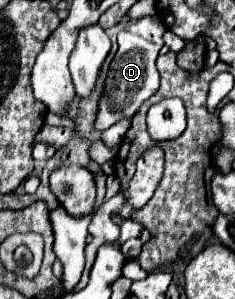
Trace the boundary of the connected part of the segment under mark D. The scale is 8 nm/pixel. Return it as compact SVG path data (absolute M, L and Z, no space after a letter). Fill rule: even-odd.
M143 17L137 23L119 31L117 35L119 49L111 61L109 73L105 77L105 89L101 93L97 107L97 117L95 117L97 131L105 131L125 117L133 117L139 111L139 107L151 95L155 95L155 91L159 89L159 73L155 67L155 59L159 55L159 49L163 47L165 31L167 25L161 19L153 19L153 17Z

